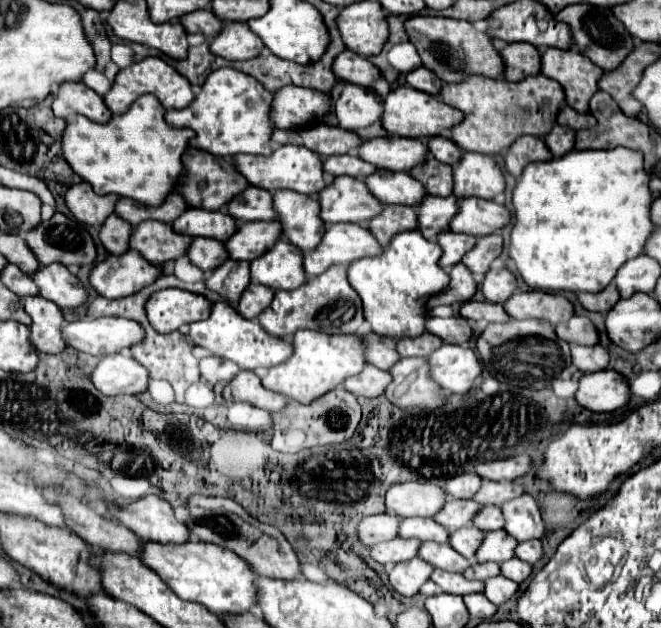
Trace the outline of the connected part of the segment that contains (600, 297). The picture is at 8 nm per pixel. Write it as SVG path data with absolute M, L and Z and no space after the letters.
M610 283L610 287L606 287L600 293L578 293L578 299L584 309L606 313L610 311L610 307L614 307L614 303L618 303L620 295L618 295L616 283Z

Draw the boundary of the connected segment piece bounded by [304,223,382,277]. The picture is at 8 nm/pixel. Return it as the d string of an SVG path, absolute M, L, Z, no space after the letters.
M334 223L326 225L326 233L314 251L304 253L304 271L308 277L324 273L332 265L350 265L360 257L382 253L382 245L362 225Z

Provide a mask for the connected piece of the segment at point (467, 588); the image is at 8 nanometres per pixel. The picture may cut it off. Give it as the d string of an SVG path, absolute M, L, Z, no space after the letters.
M434 569L430 577L444 593L454 593L454 595L468 595L468 593L482 593L484 583L482 581L468 581L460 573L448 573L442 569Z

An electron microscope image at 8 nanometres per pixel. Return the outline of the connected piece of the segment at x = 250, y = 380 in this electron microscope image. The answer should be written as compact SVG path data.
M240 371L240 375L226 385L224 399L230 403L244 401L254 407L266 409L270 413L282 411L282 407L286 407L286 403L288 403L288 399L284 395L264 389L258 375L254 375L252 371Z

